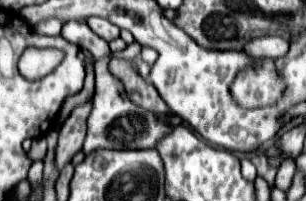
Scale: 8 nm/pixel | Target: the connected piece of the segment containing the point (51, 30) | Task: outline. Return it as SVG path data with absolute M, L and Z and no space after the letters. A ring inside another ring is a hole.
M48 18L48 20L38 22L34 26L34 30L40 32L40 34L46 34L46 36L58 36L60 30L62 30L62 26L64 26L64 22L60 22L58 18Z

